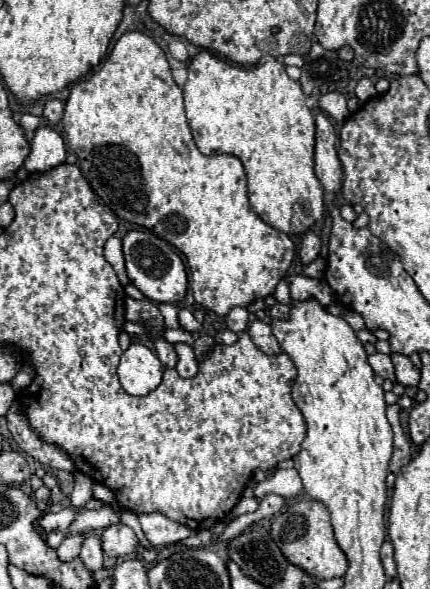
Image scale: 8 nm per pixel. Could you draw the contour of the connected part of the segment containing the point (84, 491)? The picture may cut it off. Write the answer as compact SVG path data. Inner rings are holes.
M75 473L73 475L73 493L71 493L71 503L75 507L83 507L91 499L91 489L93 489L93 479L85 473Z

